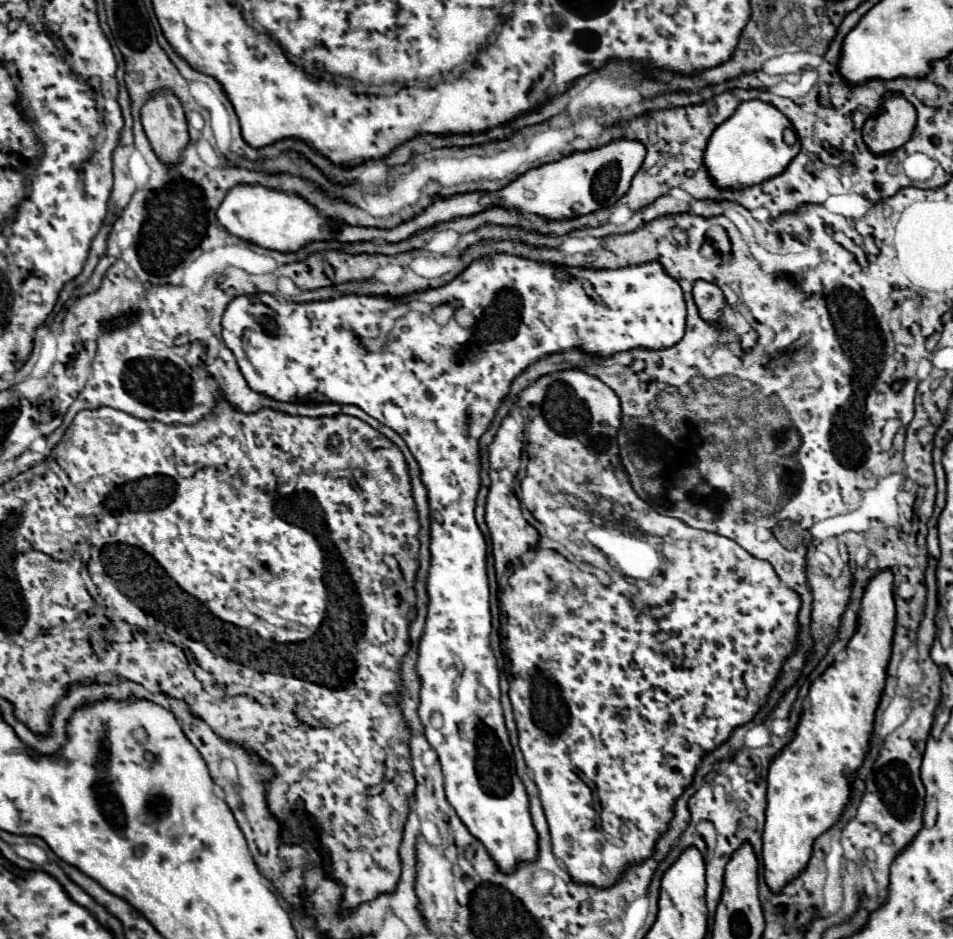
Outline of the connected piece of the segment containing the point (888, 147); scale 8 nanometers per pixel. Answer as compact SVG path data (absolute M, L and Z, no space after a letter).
M886 93L882 109L864 123L864 141L872 153L890 153L912 137L916 125L914 105L900 93Z

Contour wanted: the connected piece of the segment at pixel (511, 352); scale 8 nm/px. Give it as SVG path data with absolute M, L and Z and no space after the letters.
M496 253L486 259L476 259L472 261L456 279L452 279L448 285L442 285L438 289L428 289L424 293L424 301L432 305L444 305L450 303L454 307L462 305L474 311L476 323L472 325L472 335L468 337L468 329L444 329L436 325L430 317L426 317L418 311L410 311L405 316L395 321L394 327L388 335L382 335L378 327L368 325L362 317L382 317L388 309L388 299L384 297L336 297L330 301L310 301L310 303L288 303L288 301L278 301L270 293L256 293L256 295L240 295L234 297L224 315L222 315L222 337L224 343L232 349L236 355L238 367L248 381L248 385L264 393L276 401L300 401L300 403L320 403L322 399L332 401L332 403L352 403L358 405L362 411L366 411L370 417L378 419L382 425L388 425L394 429L404 443L408 445L410 453L420 465L420 479L428 491L428 507L430 507L430 571L426 577L426 591L428 591L428 615L426 615L426 627L422 633L422 639L418 643L418 661L416 661L416 675L420 679L420 703L418 703L418 717L424 725L424 733L432 749L438 753L440 765L442 765L442 775L444 775L444 787L446 787L446 797L450 805L456 809L458 817L462 823L470 829L470 833L484 843L492 859L498 863L502 871L512 871L518 861L532 861L536 859L536 831L530 819L528 811L528 795L522 785L522 781L516 775L516 765L514 765L514 755L512 755L512 745L508 739L508 731L504 727L504 715L500 707L500 687L498 687L498 667L496 667L496 657L490 647L490 592L488 577L486 577L486 541L482 531L476 525L474 519L474 505L476 505L476 495L480 489L480 457L478 457L478 439L484 435L488 429L490 421L494 419L494 413L498 409L498 403L508 395L508 385L512 383L514 377L518 377L528 365L536 363L538 359L558 353L558 351L568 351L568 349L584 349L584 353L594 353L594 355L612 355L620 351L628 351L634 347L646 347L646 349L666 349L676 345L682 335L684 335L684 321L686 321L686 301L682 287L664 271L664 267L658 261L646 261L642 265L628 265L622 269L594 269L594 267L566 267L566 265L552 265L552 263L542 263L534 259L524 259L518 255L510 253Z

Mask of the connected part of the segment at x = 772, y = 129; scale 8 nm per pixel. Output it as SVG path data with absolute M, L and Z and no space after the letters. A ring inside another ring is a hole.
M750 99L740 103L740 107L716 127L704 153L704 163L718 187L740 189L740 185L756 185L768 177L776 177L776 173L782 173L788 167L798 151L800 141L790 119L772 103ZM786 137L794 141L788 143Z

